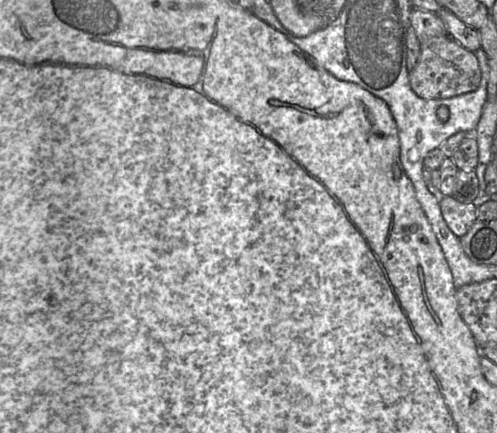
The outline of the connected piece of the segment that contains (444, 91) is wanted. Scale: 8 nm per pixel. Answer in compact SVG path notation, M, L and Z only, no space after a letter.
M449 35L420 44L420 56L415 68L409 72L412 90L420 98L447 99L475 91L481 81L481 70L474 52L464 48Z

